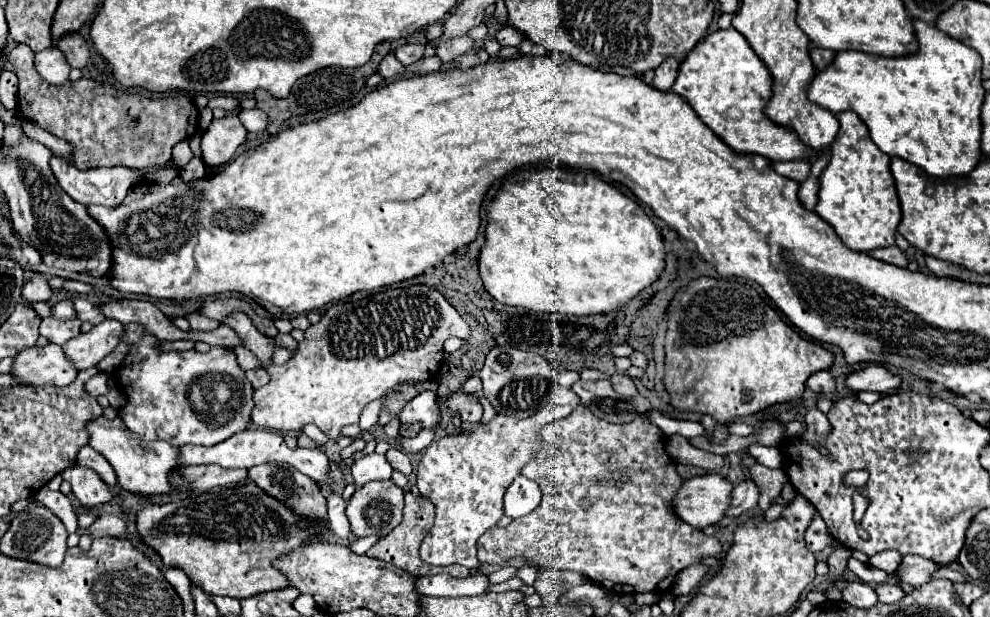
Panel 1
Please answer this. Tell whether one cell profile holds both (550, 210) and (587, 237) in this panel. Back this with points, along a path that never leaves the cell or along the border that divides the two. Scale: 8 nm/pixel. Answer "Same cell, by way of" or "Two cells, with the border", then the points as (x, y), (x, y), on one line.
Same cell, by way of (573, 230), (585, 234)

